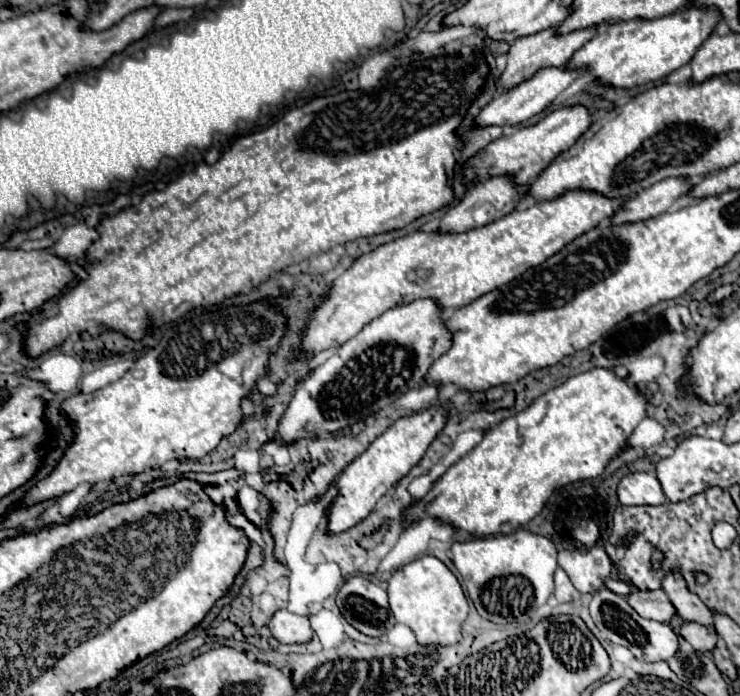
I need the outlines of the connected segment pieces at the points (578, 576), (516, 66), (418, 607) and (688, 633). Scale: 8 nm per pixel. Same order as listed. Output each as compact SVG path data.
M593 547L585 553L565 549L559 553L559 567L569 573L579 593L593 593L603 587L613 563L603 547Z
M597 25L587 27L587 29L577 29L571 33L561 33L561 35L557 33L557 27L551 27L551 29L539 31L539 33L529 35L529 37L521 37L517 43L511 45L511 51L507 55L509 61L507 61L507 67L501 73L499 81L505 83L507 87L515 87L523 79L529 79L541 67L557 67L557 65L563 67L569 61L569 57L573 57L573 53L577 49L581 49L589 39L593 39L595 33L597 33Z
M423 555L403 565L387 583L389 605L395 619L409 625L421 645L451 645L461 639L461 623L469 613L469 603L457 577L437 557Z
M685 621L680 628L680 635L700 653L711 652L718 641L714 627Z

